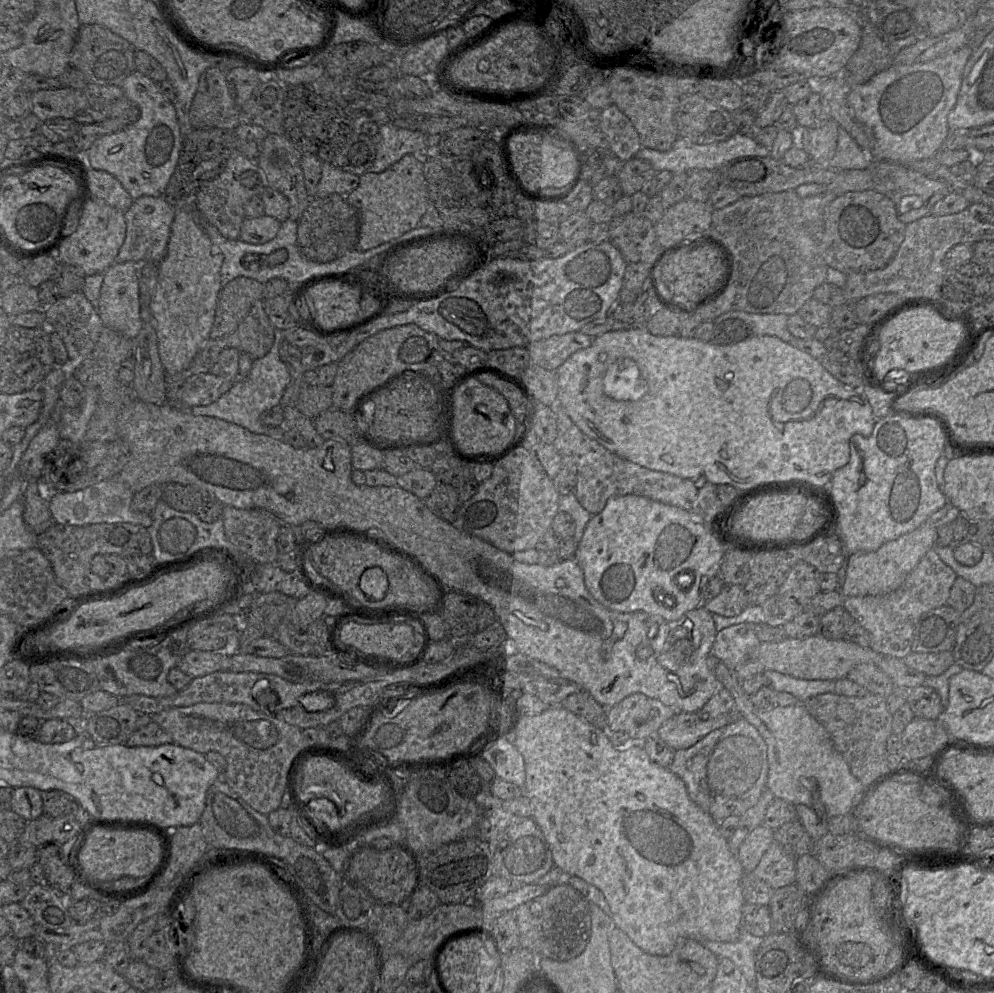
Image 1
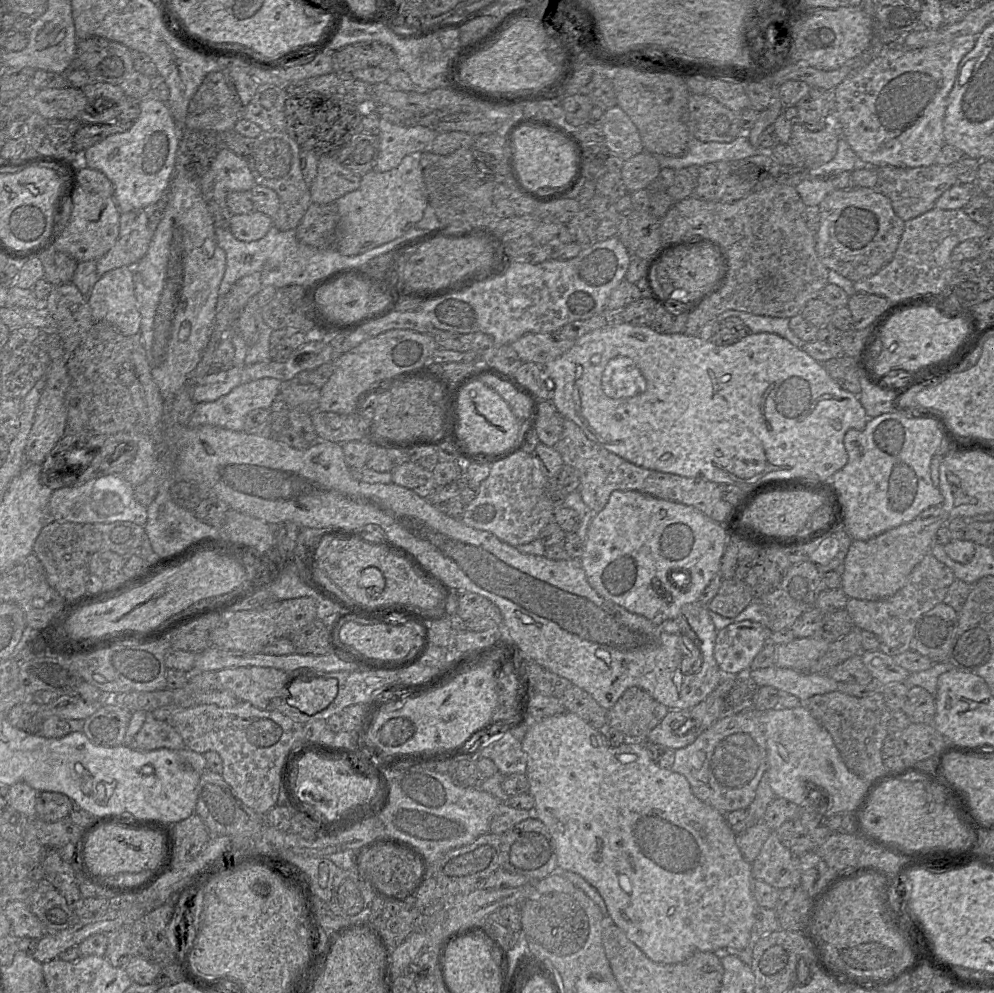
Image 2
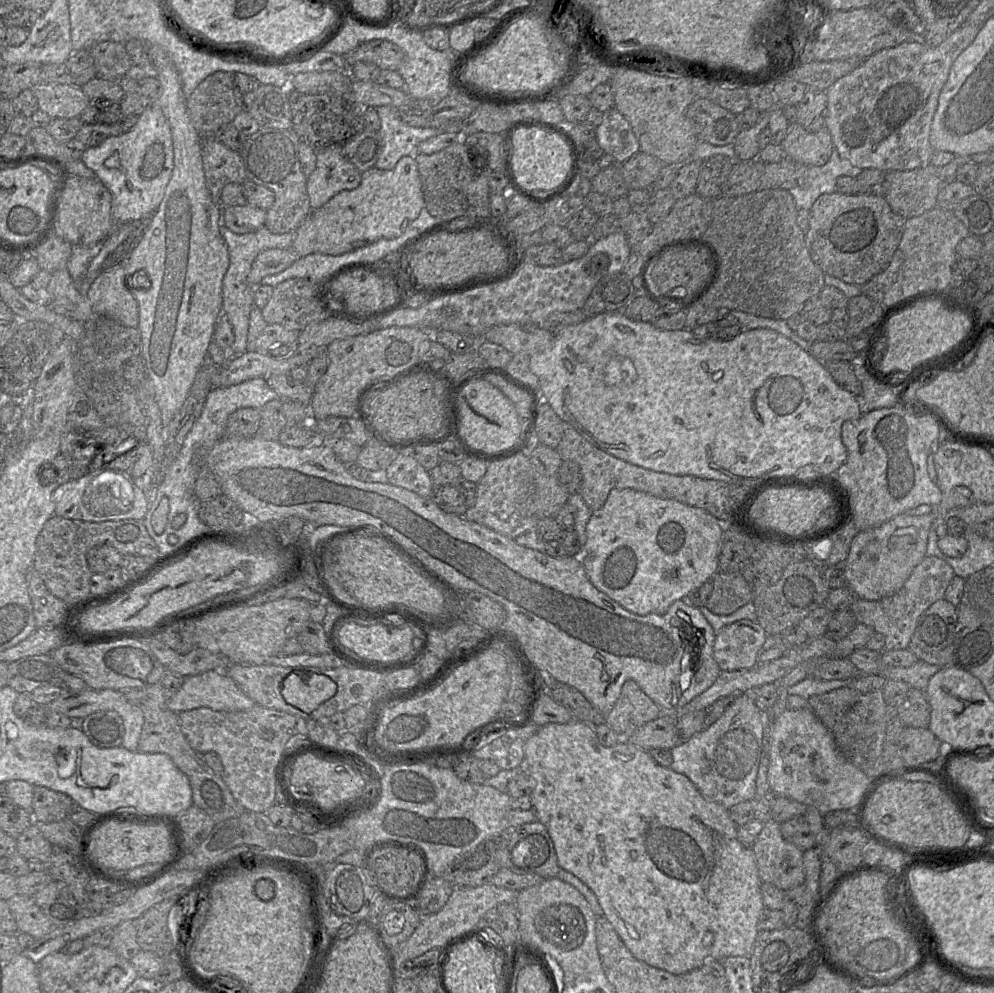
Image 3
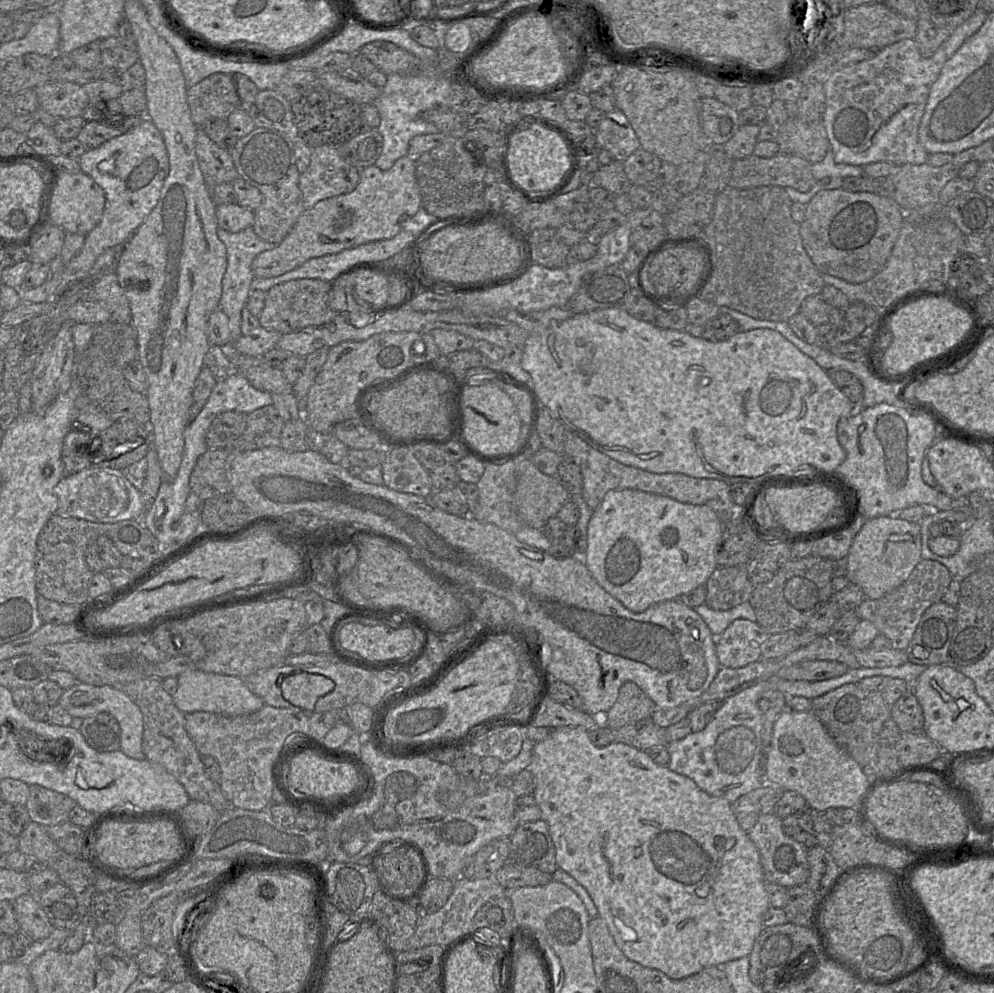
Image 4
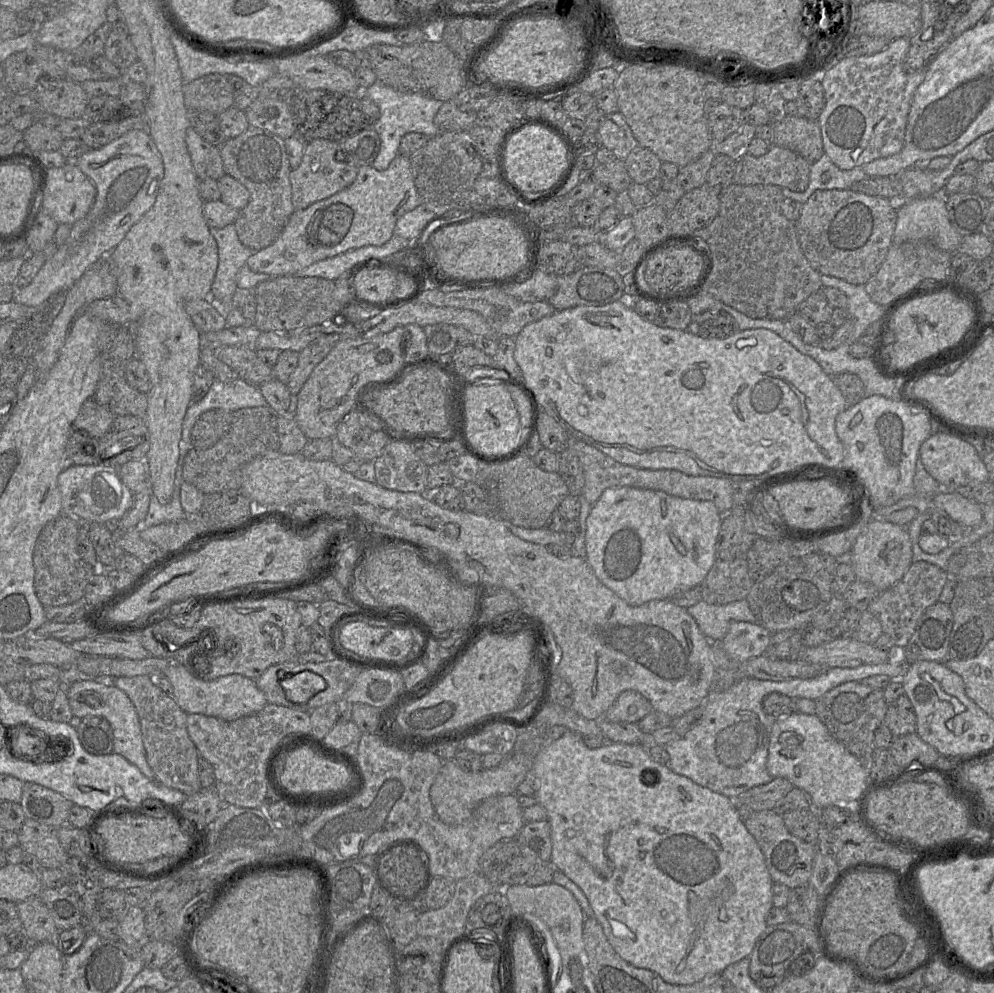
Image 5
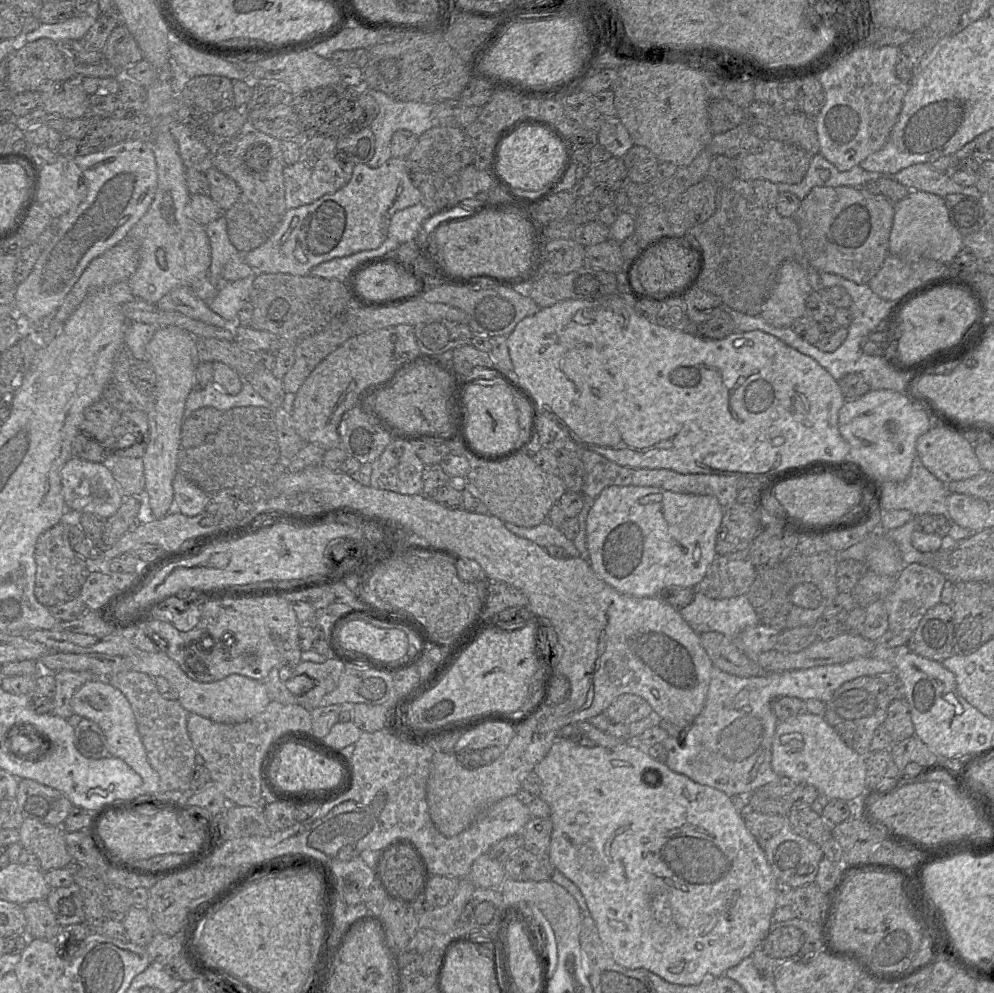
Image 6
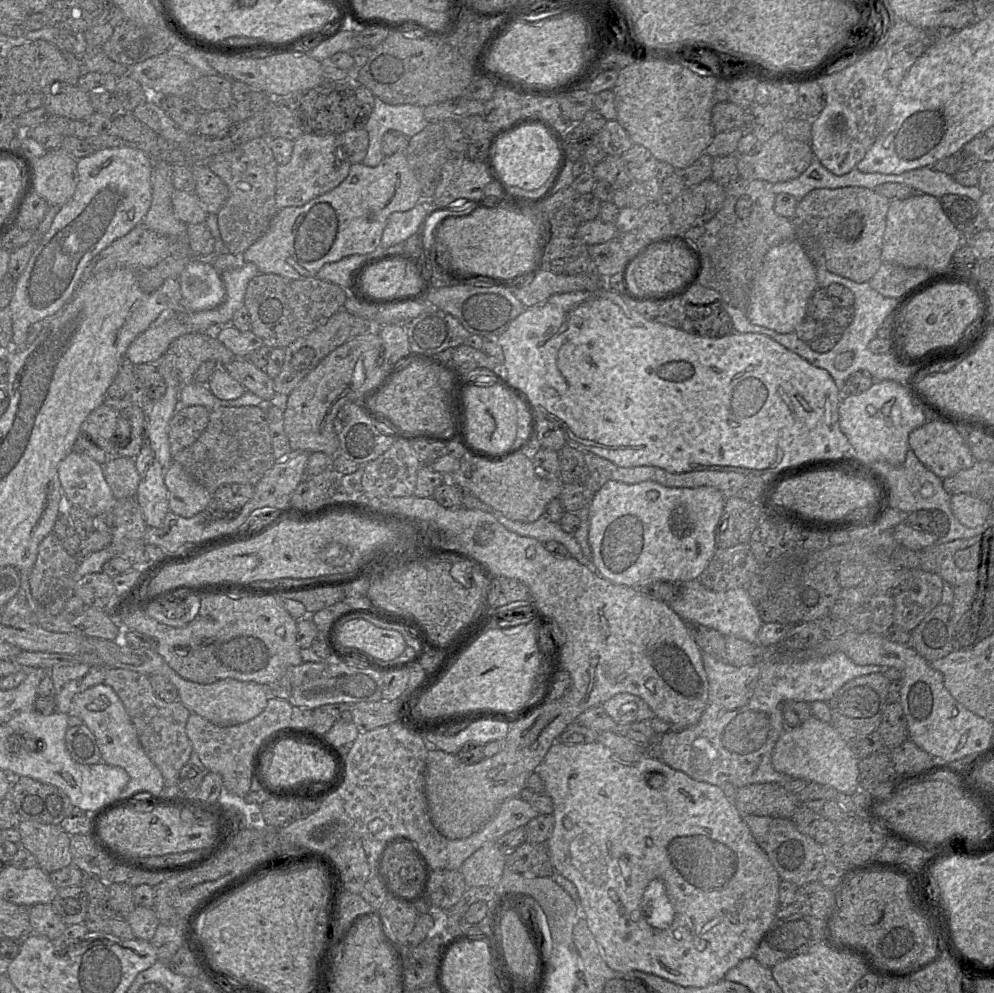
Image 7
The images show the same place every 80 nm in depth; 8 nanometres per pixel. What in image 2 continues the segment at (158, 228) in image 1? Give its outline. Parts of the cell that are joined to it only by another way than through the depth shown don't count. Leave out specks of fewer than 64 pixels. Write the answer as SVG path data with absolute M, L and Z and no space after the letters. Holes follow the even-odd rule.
M145 208L121 212L115 244L96 260L98 277L122 266L134 267L147 253L154 232Z

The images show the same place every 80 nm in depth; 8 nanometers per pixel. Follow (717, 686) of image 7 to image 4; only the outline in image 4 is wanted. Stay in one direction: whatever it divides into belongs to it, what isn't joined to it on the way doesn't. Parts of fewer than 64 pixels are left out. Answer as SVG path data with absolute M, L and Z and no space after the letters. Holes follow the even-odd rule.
M906 661L900 666L849 668L841 676L822 681L787 681L776 677L761 681L724 699L711 721L703 730L691 732L680 740L669 742L666 746L670 755L668 768L678 774L689 777L707 794L724 798L728 802L733 803L740 796L766 784L761 767L761 757L763 756L761 732L764 723L764 713L758 707L758 699L763 692L778 690L786 697L805 697L812 700L841 685L858 683L863 678L870 676L900 678L905 680L910 686L914 686L914 683L926 668L927 666Z

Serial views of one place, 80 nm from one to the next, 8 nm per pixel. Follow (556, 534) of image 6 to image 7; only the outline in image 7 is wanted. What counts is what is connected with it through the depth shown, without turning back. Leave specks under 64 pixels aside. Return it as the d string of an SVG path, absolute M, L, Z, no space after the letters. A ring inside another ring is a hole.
M494 512L494 516L511 532L520 536L534 538L541 543L549 541L561 543L567 548L571 557L575 558L582 565L590 565L590 560L584 556L574 534L568 534L563 531L559 523L549 521L545 517L540 517L531 523L516 522L506 518L500 512Z

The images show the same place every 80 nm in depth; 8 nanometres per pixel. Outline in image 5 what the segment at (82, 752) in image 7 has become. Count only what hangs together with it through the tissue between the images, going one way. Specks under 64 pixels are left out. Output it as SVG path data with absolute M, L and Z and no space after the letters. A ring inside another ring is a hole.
M100 716L83 717L76 730L81 744L89 753L113 753L113 731L107 719Z

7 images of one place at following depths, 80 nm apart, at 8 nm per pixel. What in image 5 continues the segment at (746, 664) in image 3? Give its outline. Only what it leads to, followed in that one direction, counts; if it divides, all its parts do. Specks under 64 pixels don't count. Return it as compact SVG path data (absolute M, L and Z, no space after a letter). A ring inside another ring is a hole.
M735 622L720 642L731 659L744 662L765 654L771 635L757 623Z

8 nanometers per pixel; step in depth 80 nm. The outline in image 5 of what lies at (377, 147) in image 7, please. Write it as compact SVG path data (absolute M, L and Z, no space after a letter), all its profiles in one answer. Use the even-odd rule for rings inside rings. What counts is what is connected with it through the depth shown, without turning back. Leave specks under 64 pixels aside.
M377 81L362 91L362 95L373 100L380 110L380 117L372 124L372 129L380 138L380 151L371 164L375 169L383 171L388 168L392 160L398 155L401 138L411 132L422 133L434 137L439 133L434 123L434 117L443 102L422 93L402 93L383 82Z

